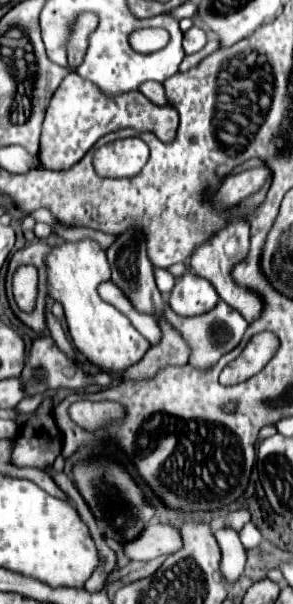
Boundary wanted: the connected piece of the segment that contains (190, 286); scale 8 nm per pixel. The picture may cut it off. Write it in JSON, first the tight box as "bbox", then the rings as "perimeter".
{"bbox":[169,272,219,316],"perimeter":[[[185,272],[175,280],[175,288],[169,294],[169,306],[179,316],[199,316],[209,312],[219,302],[219,296],[209,280],[203,280],[195,272]]]}

